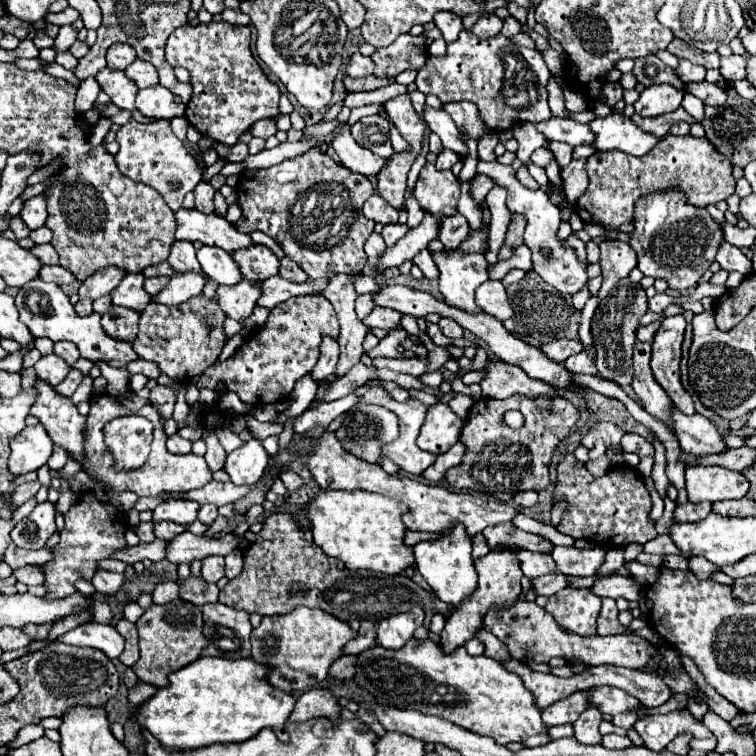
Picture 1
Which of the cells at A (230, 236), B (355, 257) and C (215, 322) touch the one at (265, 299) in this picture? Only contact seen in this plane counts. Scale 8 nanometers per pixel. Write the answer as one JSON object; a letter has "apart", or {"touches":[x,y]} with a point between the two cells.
{"A":"apart","B":{"touches":[319,278]},"C":"apart"}

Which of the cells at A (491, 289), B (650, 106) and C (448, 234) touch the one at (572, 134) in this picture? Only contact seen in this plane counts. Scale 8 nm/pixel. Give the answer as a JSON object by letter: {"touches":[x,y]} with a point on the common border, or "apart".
{"A":"apart","B":"apart","C":"apart"}

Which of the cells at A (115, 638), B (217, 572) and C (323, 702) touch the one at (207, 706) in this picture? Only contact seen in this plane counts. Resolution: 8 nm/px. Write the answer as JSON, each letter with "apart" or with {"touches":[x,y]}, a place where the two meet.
{"A":"apart","B":"apart","C":{"touches":[293,709]}}

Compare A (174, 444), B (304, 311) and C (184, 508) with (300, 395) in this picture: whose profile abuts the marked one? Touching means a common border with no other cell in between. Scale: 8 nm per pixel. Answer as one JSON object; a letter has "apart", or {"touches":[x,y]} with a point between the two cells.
{"A":"apart","B":{"touches":[296,382]},"C":"apart"}

